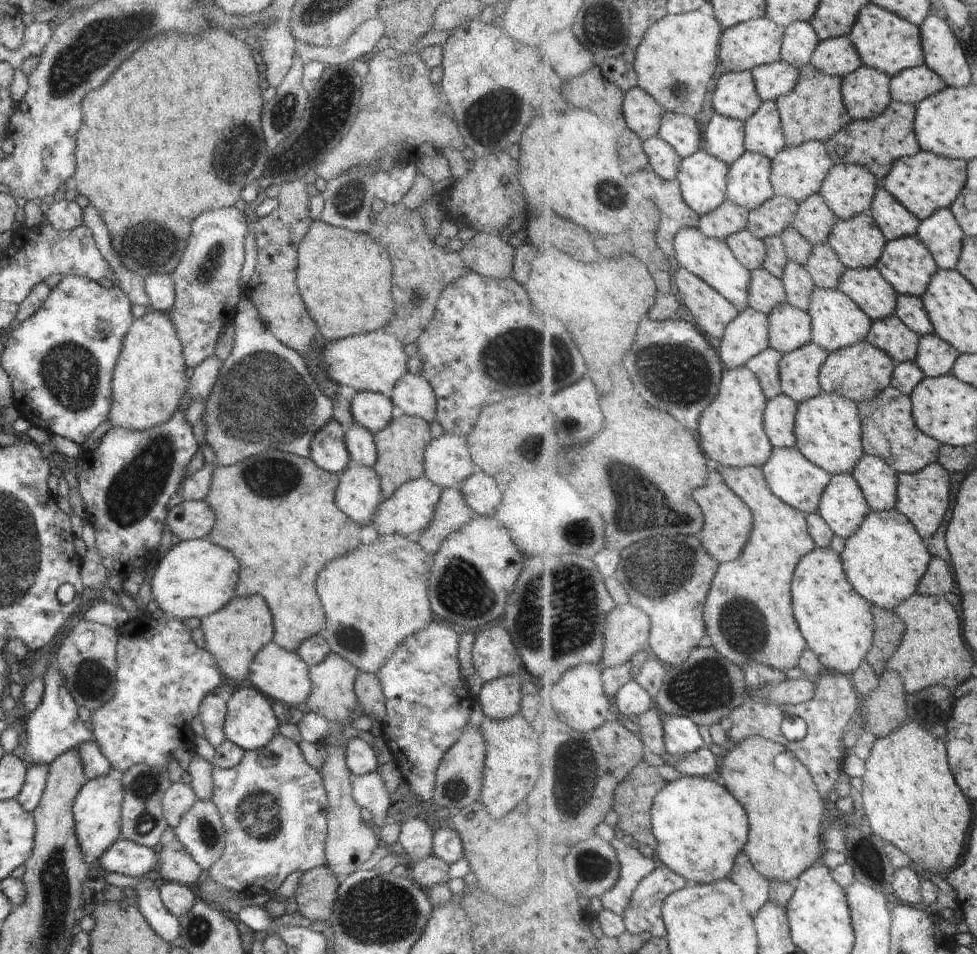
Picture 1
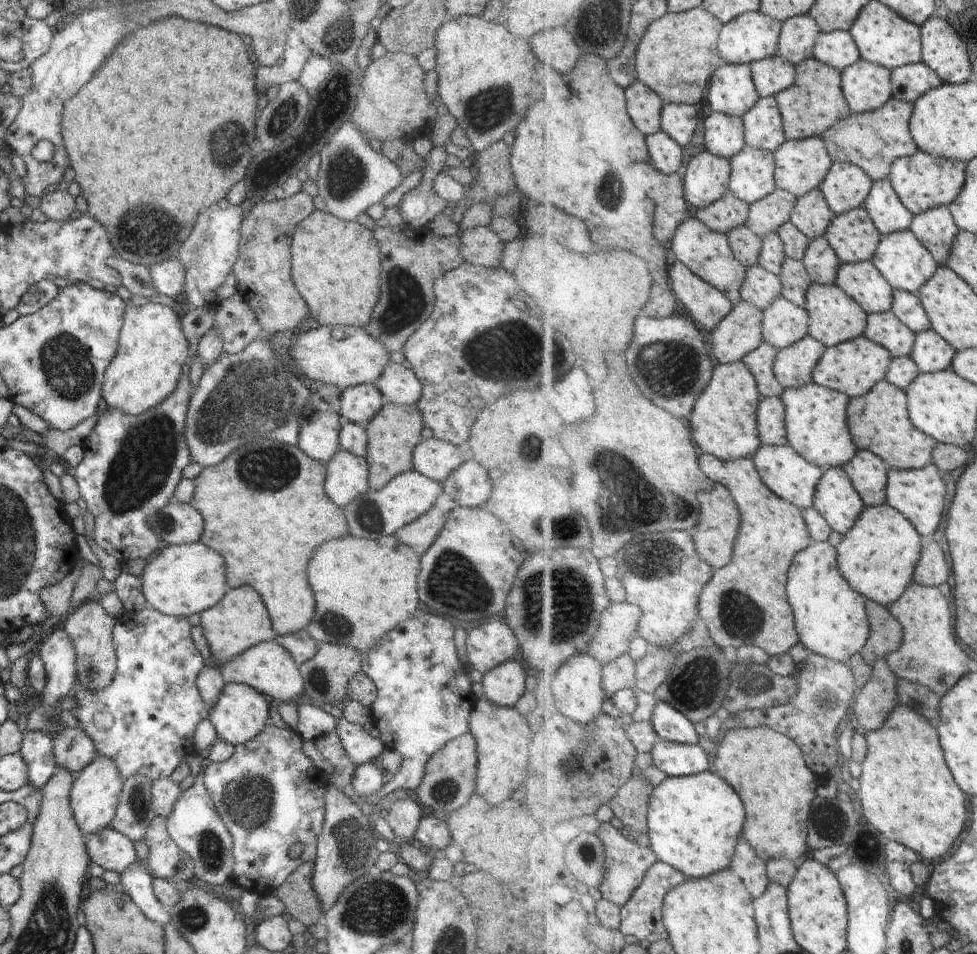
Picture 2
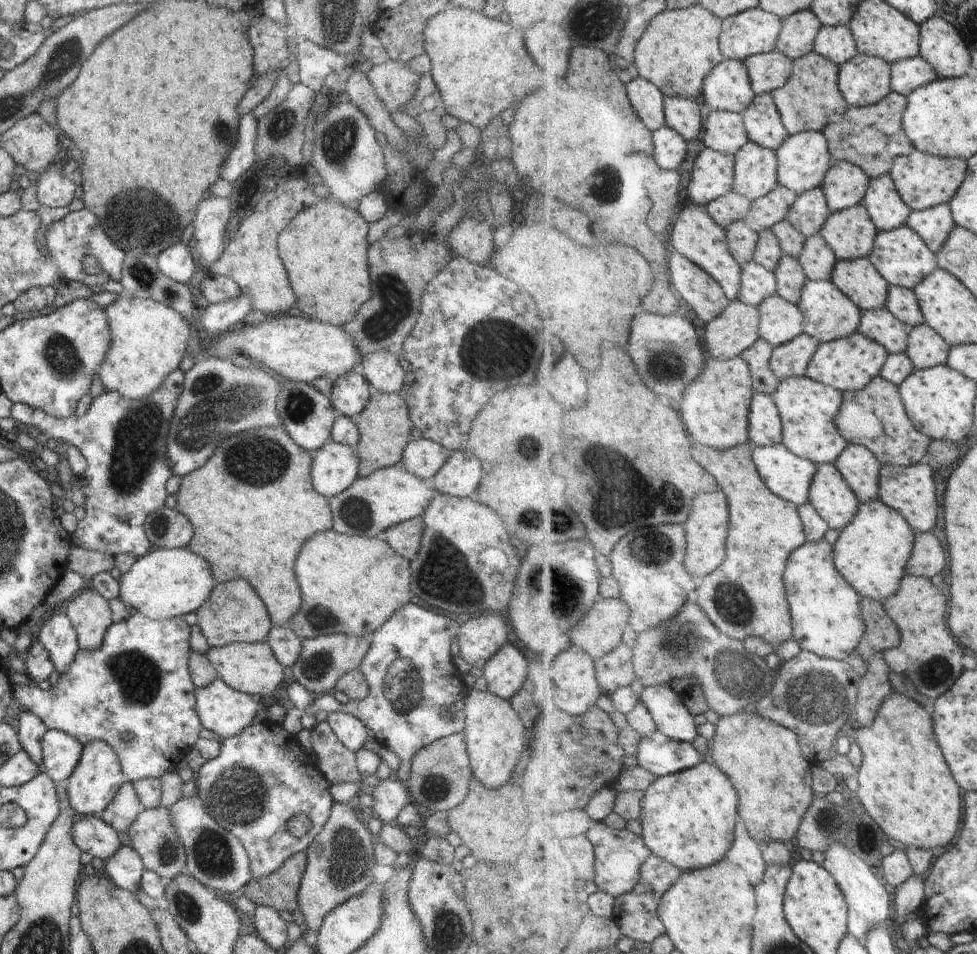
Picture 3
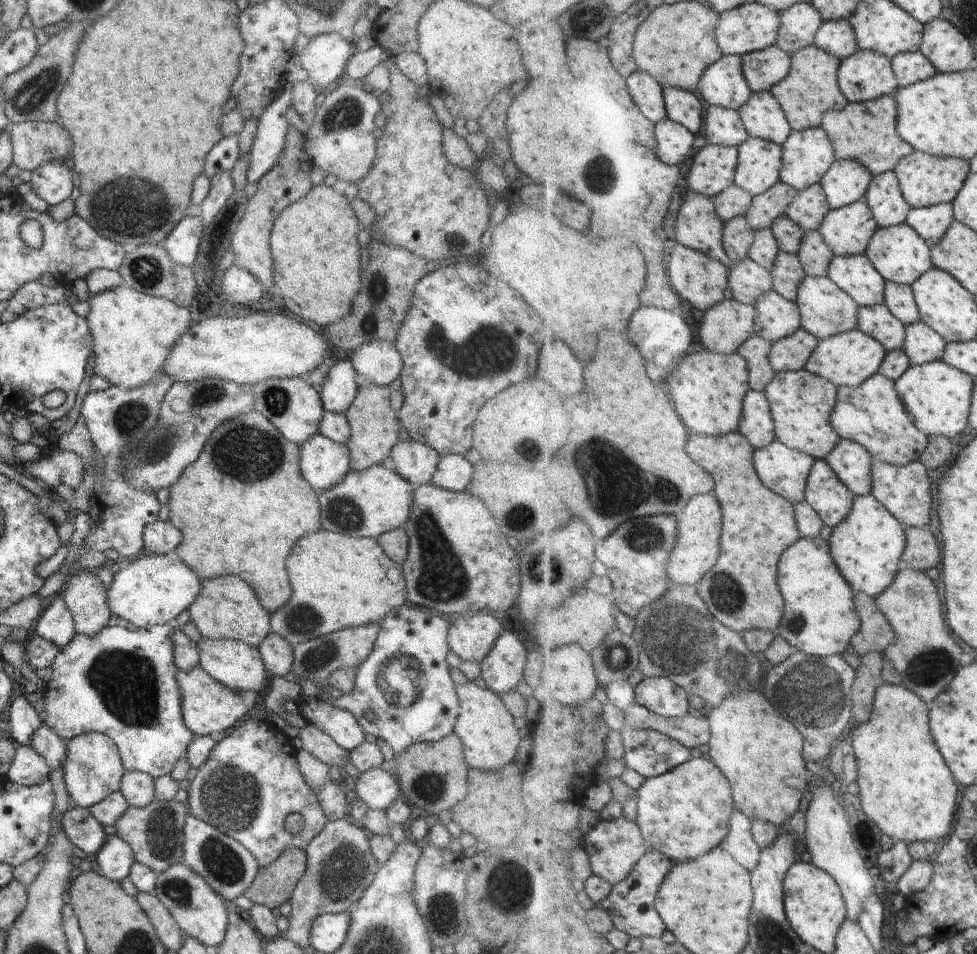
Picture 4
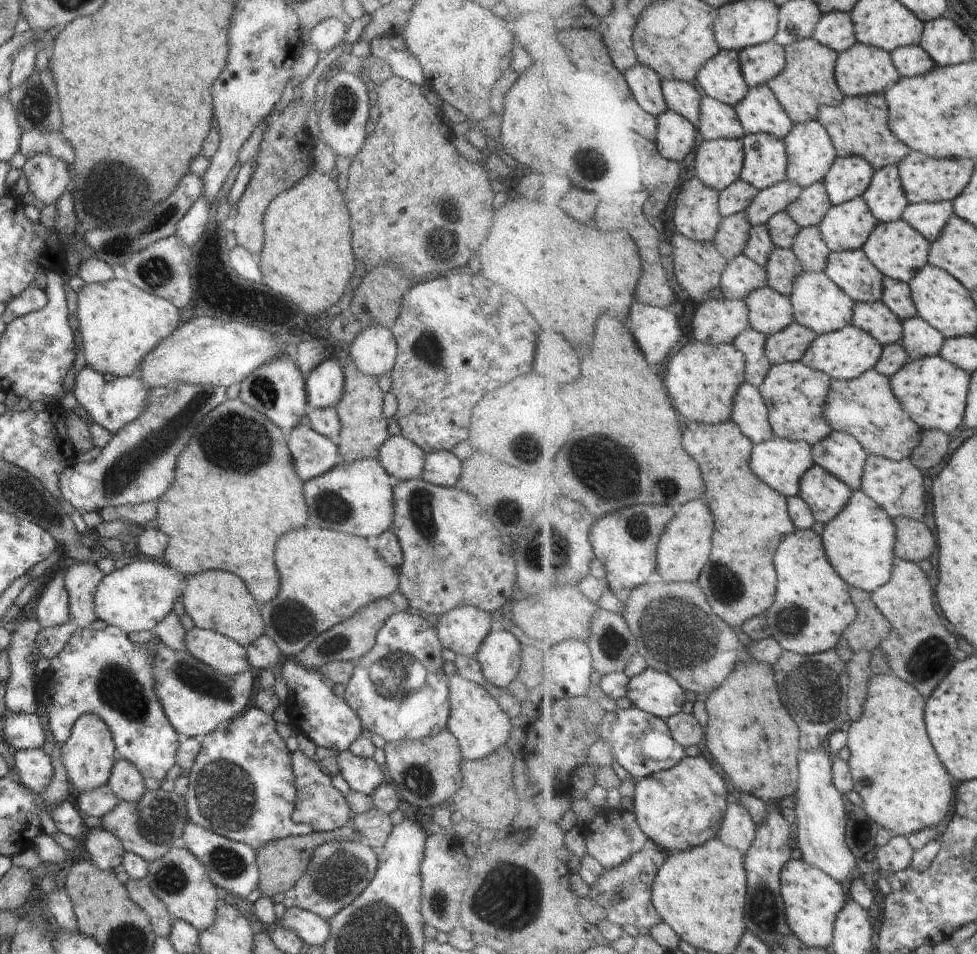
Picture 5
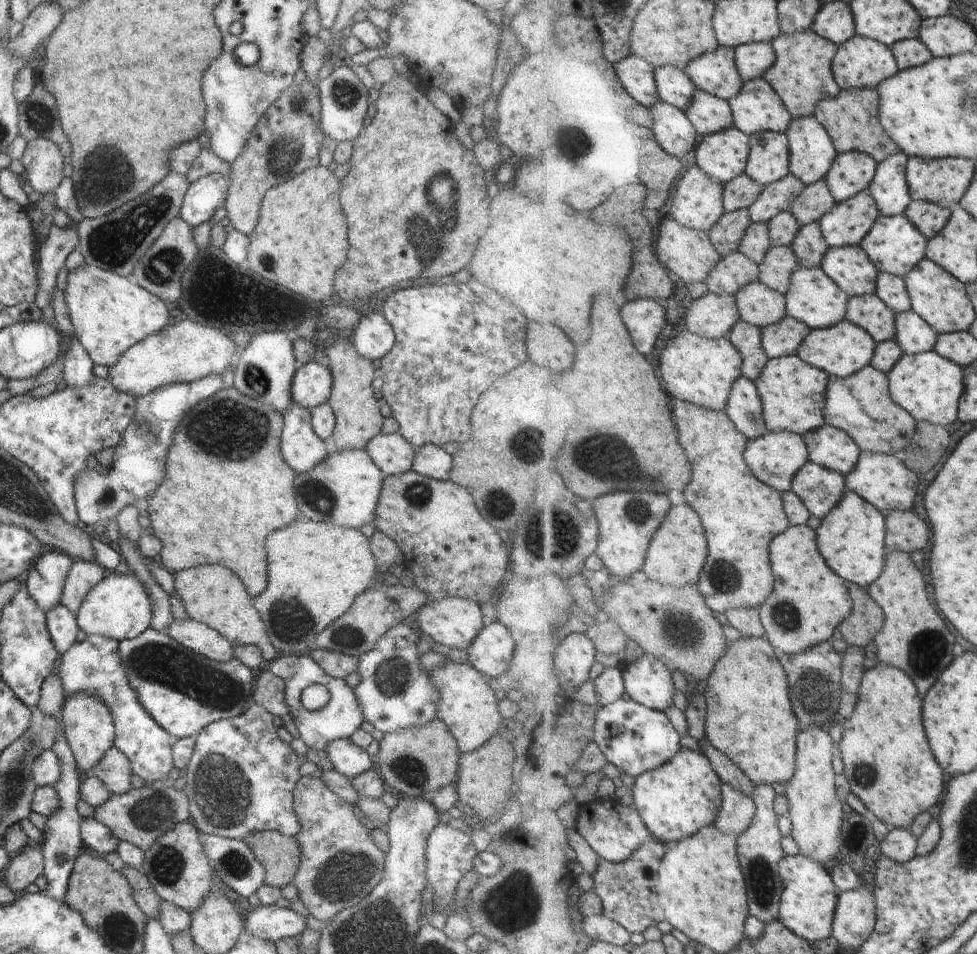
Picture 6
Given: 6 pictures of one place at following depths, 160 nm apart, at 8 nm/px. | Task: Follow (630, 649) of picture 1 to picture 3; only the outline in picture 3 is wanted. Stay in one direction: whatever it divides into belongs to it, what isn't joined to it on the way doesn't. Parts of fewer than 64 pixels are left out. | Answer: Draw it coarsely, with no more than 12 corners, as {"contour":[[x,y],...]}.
{"contour":[[600,598],[572,644],[602,658],[630,626],[630,606]]}

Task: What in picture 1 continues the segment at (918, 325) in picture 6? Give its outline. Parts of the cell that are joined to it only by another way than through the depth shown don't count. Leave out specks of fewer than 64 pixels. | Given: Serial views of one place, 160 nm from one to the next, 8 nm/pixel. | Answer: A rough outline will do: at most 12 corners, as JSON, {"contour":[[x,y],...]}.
{"contour":[[937,332],[923,336],[926,377],[952,375],[961,352]]}

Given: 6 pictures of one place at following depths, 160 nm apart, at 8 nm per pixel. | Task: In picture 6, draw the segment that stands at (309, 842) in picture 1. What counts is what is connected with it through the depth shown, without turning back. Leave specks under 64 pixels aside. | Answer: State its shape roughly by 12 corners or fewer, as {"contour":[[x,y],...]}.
{"contour":[[258,704],[194,737],[191,823],[301,832],[304,758]]}

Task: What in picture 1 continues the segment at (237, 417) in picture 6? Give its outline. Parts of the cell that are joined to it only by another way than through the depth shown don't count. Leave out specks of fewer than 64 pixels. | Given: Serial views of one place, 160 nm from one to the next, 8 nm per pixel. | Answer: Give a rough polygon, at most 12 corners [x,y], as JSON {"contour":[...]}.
{"contour":[[281,449],[214,465],[206,538],[273,641],[326,628],[314,582],[362,543],[338,474]]}

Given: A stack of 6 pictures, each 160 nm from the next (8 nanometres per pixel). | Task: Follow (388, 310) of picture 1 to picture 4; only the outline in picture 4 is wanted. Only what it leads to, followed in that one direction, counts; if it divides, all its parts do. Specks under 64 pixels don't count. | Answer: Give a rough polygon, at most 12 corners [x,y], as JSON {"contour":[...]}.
{"contour":[[326,184],[274,220],[290,315],[328,326],[362,290],[352,204]]}

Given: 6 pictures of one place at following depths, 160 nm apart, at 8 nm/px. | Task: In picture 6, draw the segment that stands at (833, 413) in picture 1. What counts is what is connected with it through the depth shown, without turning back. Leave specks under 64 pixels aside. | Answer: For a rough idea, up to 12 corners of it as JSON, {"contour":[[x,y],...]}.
{"contour":[[794,355],[756,381],[772,432],[827,424],[831,376]]}

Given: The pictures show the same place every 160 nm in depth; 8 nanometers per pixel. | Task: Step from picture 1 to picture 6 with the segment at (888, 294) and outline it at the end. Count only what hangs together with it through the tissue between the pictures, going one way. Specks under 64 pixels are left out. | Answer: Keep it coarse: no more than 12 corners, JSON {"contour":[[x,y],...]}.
{"contour":[[862,245],[832,247],[822,267],[851,298],[879,291]]}

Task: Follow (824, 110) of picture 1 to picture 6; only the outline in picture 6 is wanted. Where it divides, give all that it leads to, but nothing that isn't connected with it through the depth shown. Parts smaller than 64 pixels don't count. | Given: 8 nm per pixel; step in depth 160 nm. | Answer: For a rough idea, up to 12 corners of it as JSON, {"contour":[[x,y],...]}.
{"contour":[[813,29],[782,34],[764,79],[794,120],[843,90],[838,44]]}

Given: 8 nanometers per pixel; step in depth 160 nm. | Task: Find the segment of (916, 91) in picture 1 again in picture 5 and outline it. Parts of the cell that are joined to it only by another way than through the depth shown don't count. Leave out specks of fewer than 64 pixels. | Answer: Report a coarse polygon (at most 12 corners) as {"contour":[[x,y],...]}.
{"contour":[[921,44],[892,55],[902,78],[924,76],[938,66]]}

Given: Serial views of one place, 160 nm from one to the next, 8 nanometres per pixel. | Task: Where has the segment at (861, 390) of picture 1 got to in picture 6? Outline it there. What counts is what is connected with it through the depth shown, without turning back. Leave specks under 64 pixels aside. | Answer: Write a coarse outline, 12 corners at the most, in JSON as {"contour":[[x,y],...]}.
{"contour":[[847,319],[813,330],[797,356],[838,377],[873,365],[879,344]]}

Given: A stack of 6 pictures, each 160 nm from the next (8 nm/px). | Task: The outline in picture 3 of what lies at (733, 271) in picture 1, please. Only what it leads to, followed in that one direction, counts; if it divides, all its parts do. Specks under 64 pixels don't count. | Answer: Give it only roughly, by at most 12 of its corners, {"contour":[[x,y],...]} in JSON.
{"contour":[[705,205],[683,208],[674,246],[739,300],[743,268]]}

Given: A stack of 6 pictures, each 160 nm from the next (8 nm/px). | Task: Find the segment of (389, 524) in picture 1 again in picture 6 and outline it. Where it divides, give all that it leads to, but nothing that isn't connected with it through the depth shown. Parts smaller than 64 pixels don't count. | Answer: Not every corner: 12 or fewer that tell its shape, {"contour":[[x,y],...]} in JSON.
{"contour":[[365,450],[296,476],[312,522],[374,526],[386,476]]}

